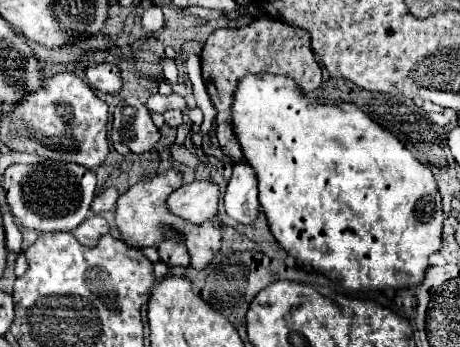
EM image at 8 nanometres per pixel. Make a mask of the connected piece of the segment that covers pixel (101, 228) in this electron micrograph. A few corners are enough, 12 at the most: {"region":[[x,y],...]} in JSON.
{"region":[[91,214],[71,234],[85,246],[93,246],[109,224]]}

